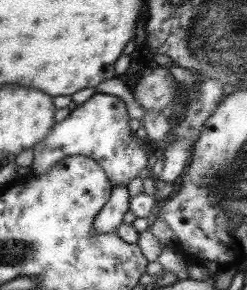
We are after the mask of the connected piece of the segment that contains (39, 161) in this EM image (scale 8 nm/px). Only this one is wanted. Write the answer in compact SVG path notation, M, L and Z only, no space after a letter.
M93 93L63 120L53 124L44 140L32 146L33 163L29 166L31 174L44 174L67 156L85 156L104 171L112 188L127 186L131 180L138 177L139 170L145 169L151 150L149 145L139 141L136 135L131 135L133 131L129 128L129 119L125 103L121 99L105 93Z

